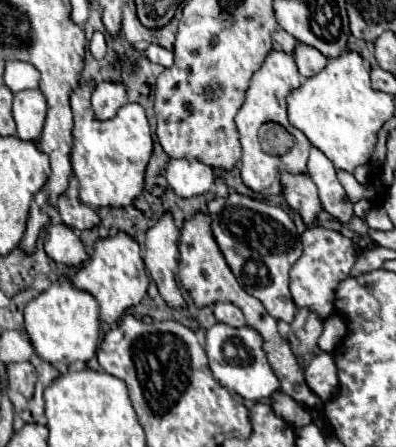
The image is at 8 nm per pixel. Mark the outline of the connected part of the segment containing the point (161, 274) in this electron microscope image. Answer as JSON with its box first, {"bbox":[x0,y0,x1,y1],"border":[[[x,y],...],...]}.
{"bbox":[143,212,187,310],"border":[[[167,212],[153,228],[147,230],[143,260],[167,306],[175,310],[185,310],[187,302],[177,284],[177,266],[179,266],[177,242],[179,242],[179,230],[175,228],[171,214]]]}

